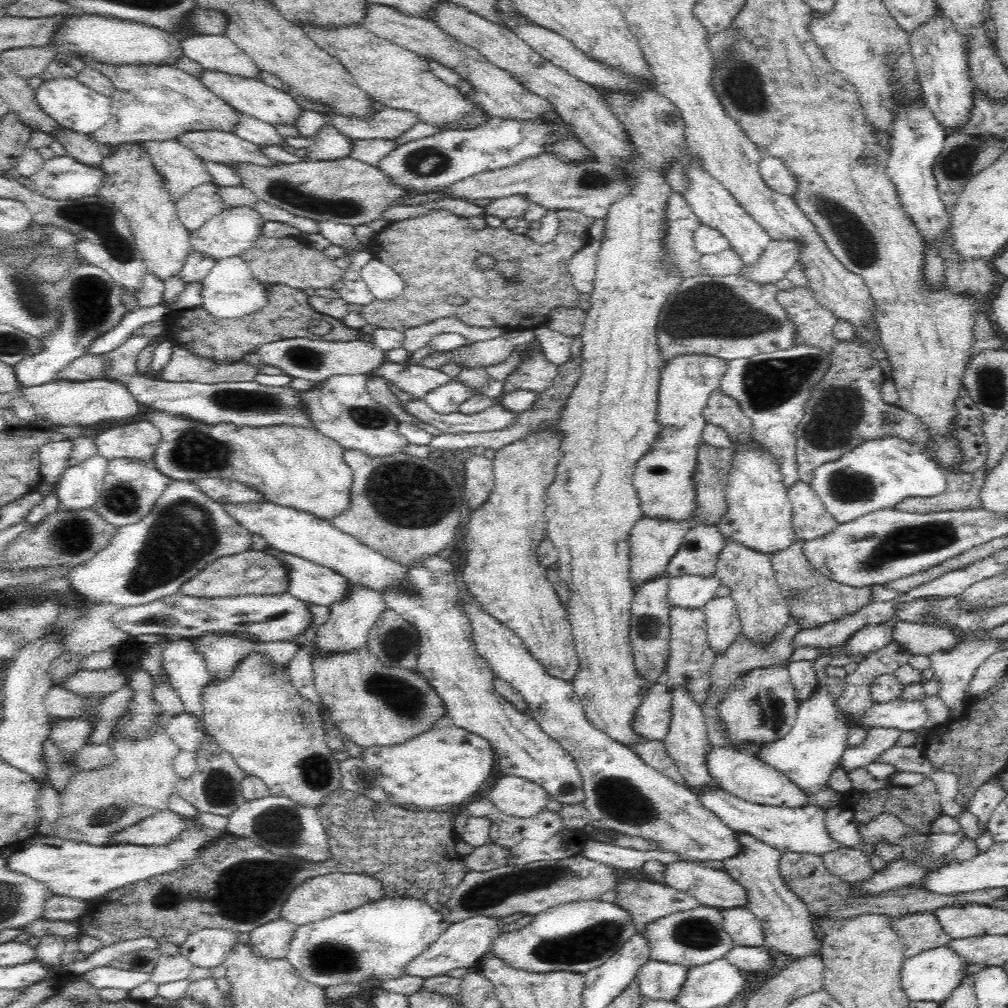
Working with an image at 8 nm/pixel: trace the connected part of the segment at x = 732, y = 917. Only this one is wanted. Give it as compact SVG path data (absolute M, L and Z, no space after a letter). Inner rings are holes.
M747 906L722 909L722 925L735 946L762 947L765 944L763 926Z

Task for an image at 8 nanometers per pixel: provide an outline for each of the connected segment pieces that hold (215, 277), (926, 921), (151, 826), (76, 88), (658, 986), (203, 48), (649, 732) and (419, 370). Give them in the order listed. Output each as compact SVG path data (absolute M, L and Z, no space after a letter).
M231 256L216 261L216 266L210 270L210 274L202 280L204 292L200 294L202 304L210 317L218 319L240 319L258 313L269 302L266 284L253 278L253 272L247 262L241 256Z
M933 911L904 914L894 917L892 929L906 945L904 958L913 957L925 950L947 946L953 938L946 934Z
M165 809L159 814L150 815L149 818L140 820L134 826L128 826L122 832L112 835L108 844L162 846L164 843L175 841L177 835L188 830L190 825L184 816Z
M58 77L44 80L40 87L35 90L35 99L40 108L49 117L56 120L59 125L87 135L92 135L95 130L102 128L109 122L111 115L111 97L92 90L81 83L77 77Z
M648 959L635 976L643 996L674 1001L684 986L688 968L680 964Z
M225 34L192 35L181 40L183 56L194 60L202 65L205 70L218 70L228 74L244 76L246 78L257 78L260 69L233 40Z
M654 683L642 704L634 711L633 731L646 741L662 741L671 721L671 690L669 684Z
M384 361L373 370L378 374L407 392L414 399L424 399L430 391L448 384L452 377L438 368L426 368L420 364L395 363Z

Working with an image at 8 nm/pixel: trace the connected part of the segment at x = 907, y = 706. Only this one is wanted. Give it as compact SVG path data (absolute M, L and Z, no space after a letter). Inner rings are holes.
M896 698L875 703L858 721L868 730L884 727L914 731L924 727L927 718L928 712L924 702Z

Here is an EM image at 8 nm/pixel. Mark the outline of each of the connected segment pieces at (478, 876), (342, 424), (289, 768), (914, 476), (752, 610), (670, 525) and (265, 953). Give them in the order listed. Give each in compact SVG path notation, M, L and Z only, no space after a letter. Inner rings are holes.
M581 854L564 860L540 860L522 866L504 865L486 872L467 872L450 900L439 911L452 923L462 922L474 915L503 918L525 912L534 916L559 904L600 899L602 894L616 889L617 884L615 869Z
M335 374L315 387L299 391L304 411L318 432L341 444L344 449L360 450L373 457L402 452L408 444L399 433L399 420L382 404L374 400L367 389L365 374Z
M251 652L240 660L229 677L212 679L202 691L203 716L207 734L232 754L248 776L256 776L268 786L272 796L284 796L309 808L320 808L334 790L341 787L340 764L333 758L323 729L322 712L292 685L290 675L260 652Z
M886 436L862 442L838 460L818 466L810 486L834 519L843 523L878 509L894 509L905 498L938 496L946 490L947 473L925 455L921 445Z
M724 536L725 546L717 559L715 575L721 584L730 589L736 602L736 610L740 617L742 633L752 639L756 645L765 647L776 635L779 635L790 618L787 604L771 561L771 556L759 552Z
M642 514L632 527L629 534L629 546L631 551L631 581L634 590L642 586L648 579L667 574L667 566L672 556L680 550L684 535L692 528L702 522L701 516L692 515L683 521L676 519L662 519Z
M281 916L267 923L261 923L248 934L247 942L260 957L284 958L290 950L290 940L298 925Z

